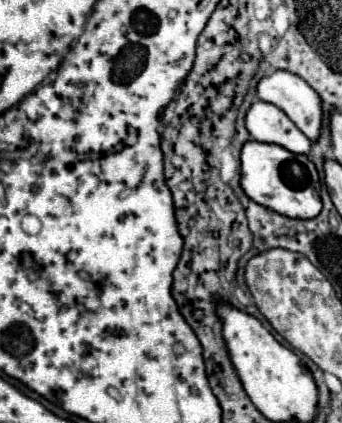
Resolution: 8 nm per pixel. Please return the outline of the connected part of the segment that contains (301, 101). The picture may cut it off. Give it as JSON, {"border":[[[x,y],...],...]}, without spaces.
{"border":[[[276,70],[258,82],[256,94],[260,100],[284,110],[310,140],[318,138],[322,126],[322,102],[300,76]]]}

